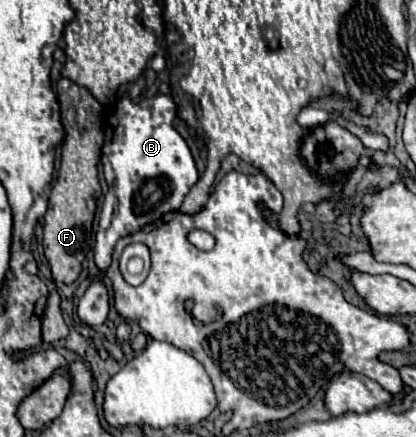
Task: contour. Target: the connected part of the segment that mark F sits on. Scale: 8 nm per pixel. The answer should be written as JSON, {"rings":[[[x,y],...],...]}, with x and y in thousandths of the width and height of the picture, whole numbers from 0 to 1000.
{"rings":[[[144,181],[139,185],[139,231],[149,245],[149,281],[159,291],[159,318],[154,318],[154,346],[149,346],[149,373],[139,391],[139,410],[125,428],[120,469],[106,492],[106,584],[120,602],[130,643],[149,643],[159,652],[178,648],[197,620],[197,597],[207,579],[216,574],[216,538],[221,538],[221,506],[231,487],[231,446],[240,437],[236,419],[236,364],[240,364],[240,336],[250,327],[250,300],[245,300],[245,272],[240,249],[245,240],[226,227],[226,217],[168,185]]]}

